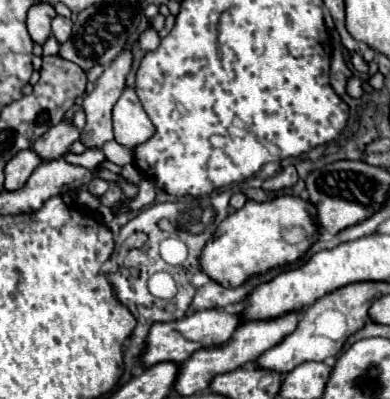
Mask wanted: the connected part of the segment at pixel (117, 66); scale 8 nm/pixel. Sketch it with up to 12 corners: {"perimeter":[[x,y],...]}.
{"perimeter":[[124,49],[84,97],[80,141],[100,149],[114,139],[112,107],[126,87]]}

